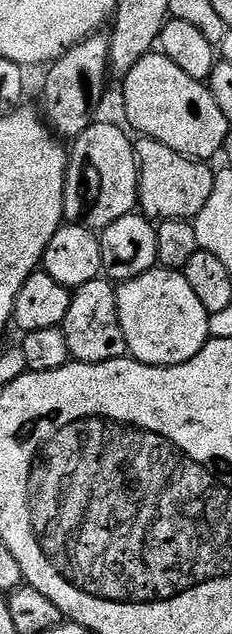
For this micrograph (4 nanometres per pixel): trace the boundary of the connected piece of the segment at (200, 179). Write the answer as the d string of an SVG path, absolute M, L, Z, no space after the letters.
M145 138L139 139L134 146L134 153L138 159L138 203L141 215L151 222L161 222L164 220L189 220L204 210L208 198L212 198L212 186L216 175L215 169L210 169L211 165L206 162L191 160L189 156L180 154L176 150L168 150L164 142L156 142Z

